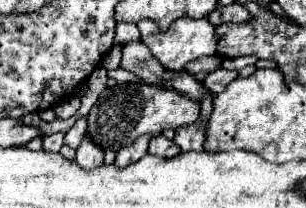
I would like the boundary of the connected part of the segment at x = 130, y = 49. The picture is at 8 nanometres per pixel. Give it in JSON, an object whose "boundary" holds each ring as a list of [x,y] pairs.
{"boundary":[[[140,41],[124,45],[120,67],[134,73],[136,77],[140,77],[142,83],[146,83],[146,85],[162,87],[160,83],[162,83],[164,67],[150,55],[150,49],[146,45],[142,45]]]}

